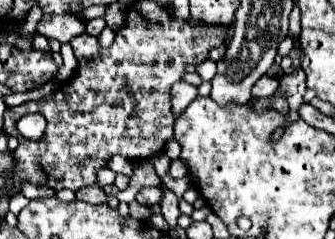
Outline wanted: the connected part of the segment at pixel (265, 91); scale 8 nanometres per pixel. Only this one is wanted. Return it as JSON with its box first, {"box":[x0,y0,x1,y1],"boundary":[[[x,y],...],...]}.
{"box":[252,75,278,97],"boundary":[[[264,75],[264,77],[260,77],[260,79],[254,83],[252,97],[270,97],[276,89],[278,89],[278,79]]]}

